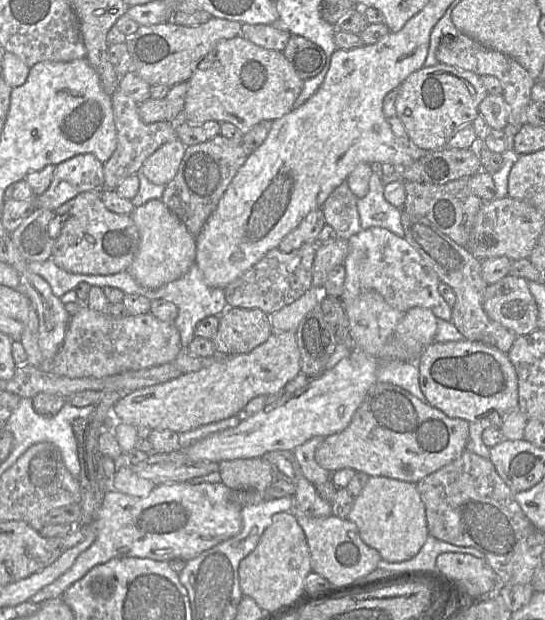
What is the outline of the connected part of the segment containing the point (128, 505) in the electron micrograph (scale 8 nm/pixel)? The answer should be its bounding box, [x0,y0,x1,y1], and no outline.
[28,482,242,603]

